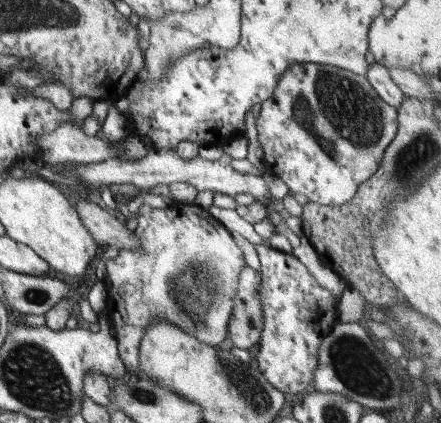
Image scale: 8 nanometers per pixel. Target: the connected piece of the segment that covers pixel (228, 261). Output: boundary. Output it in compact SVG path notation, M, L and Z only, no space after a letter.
M177 202L164 210L143 204L137 213L137 220L133 234L139 238L141 247L133 251L121 249L117 256L109 258L106 262L105 279L110 296L105 315L114 328L118 354L131 377L136 377L140 372L141 339L148 326L158 318L178 326L205 345L220 347L228 336L228 322L234 307L234 295L238 289L237 279L241 269L245 269L246 266L243 252L235 244L230 232L209 212L201 210L195 204Z

